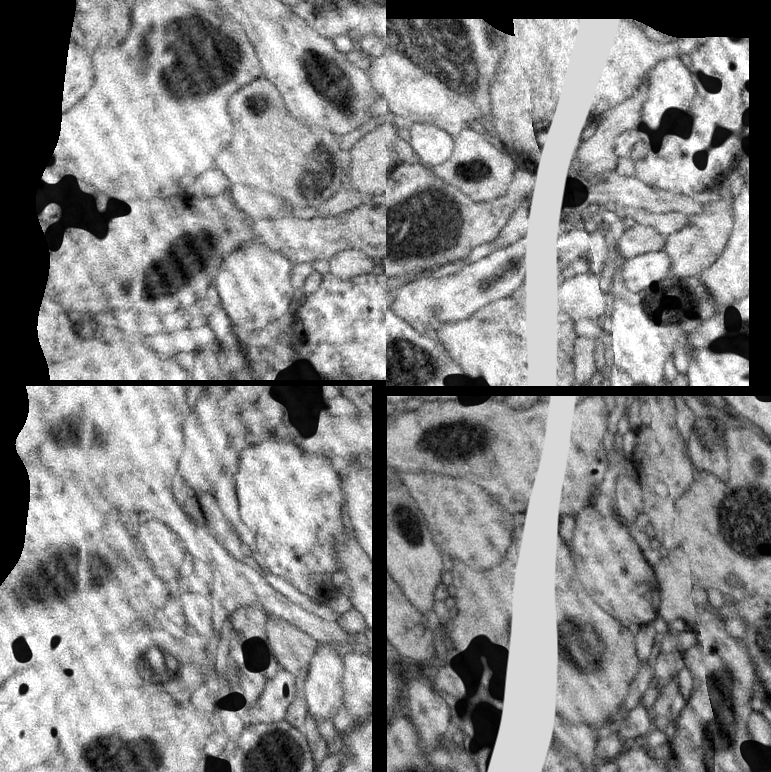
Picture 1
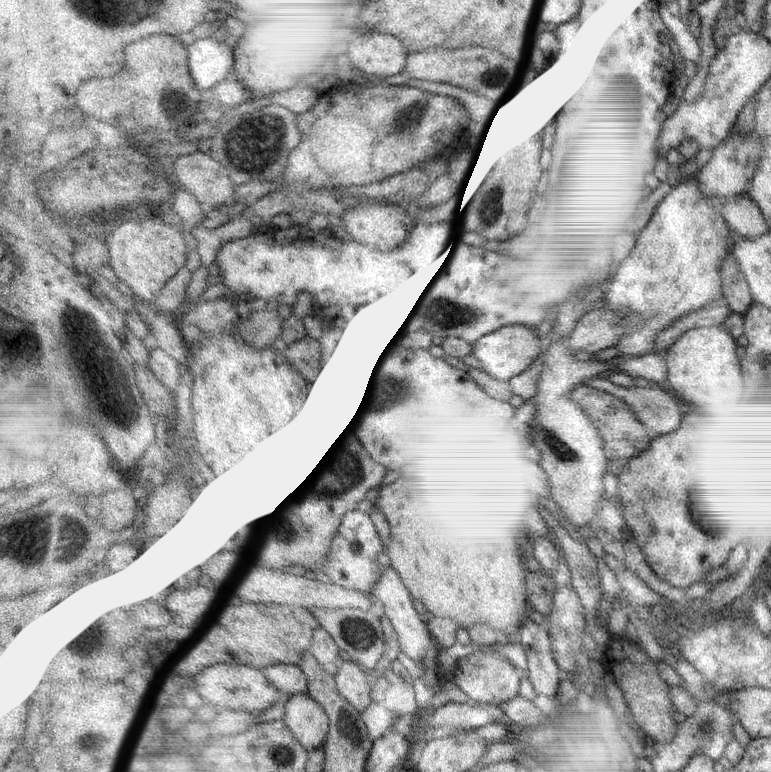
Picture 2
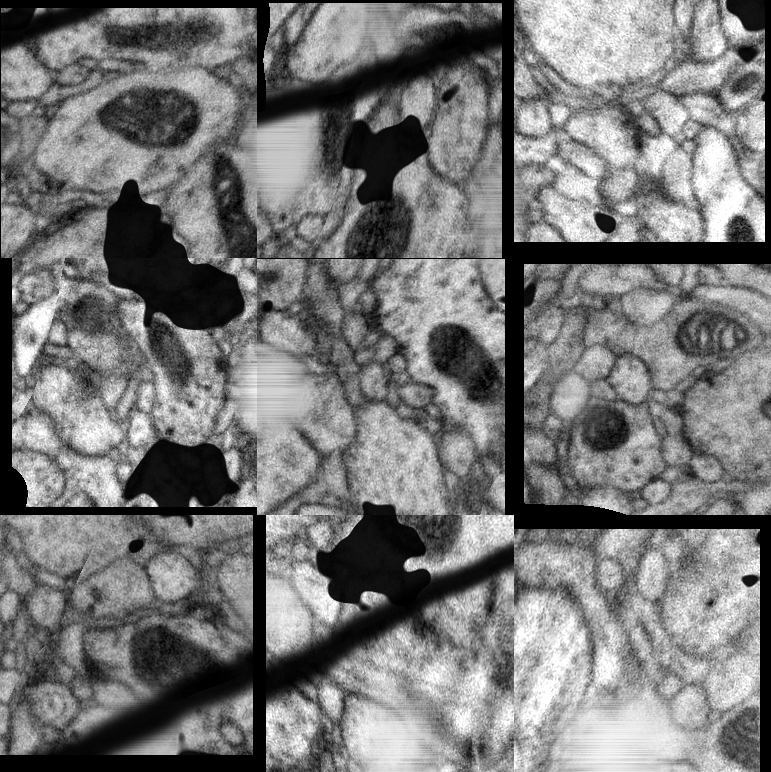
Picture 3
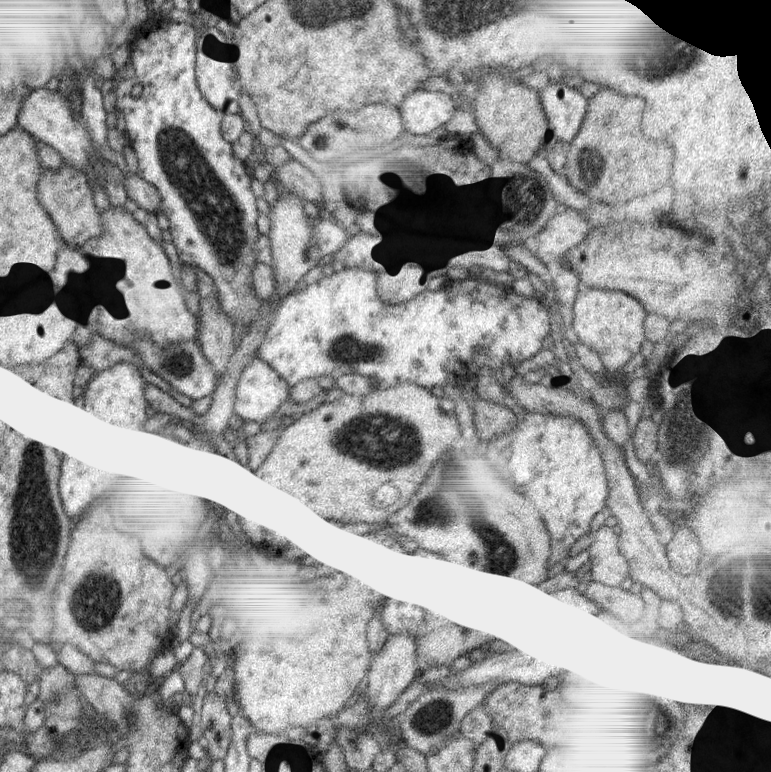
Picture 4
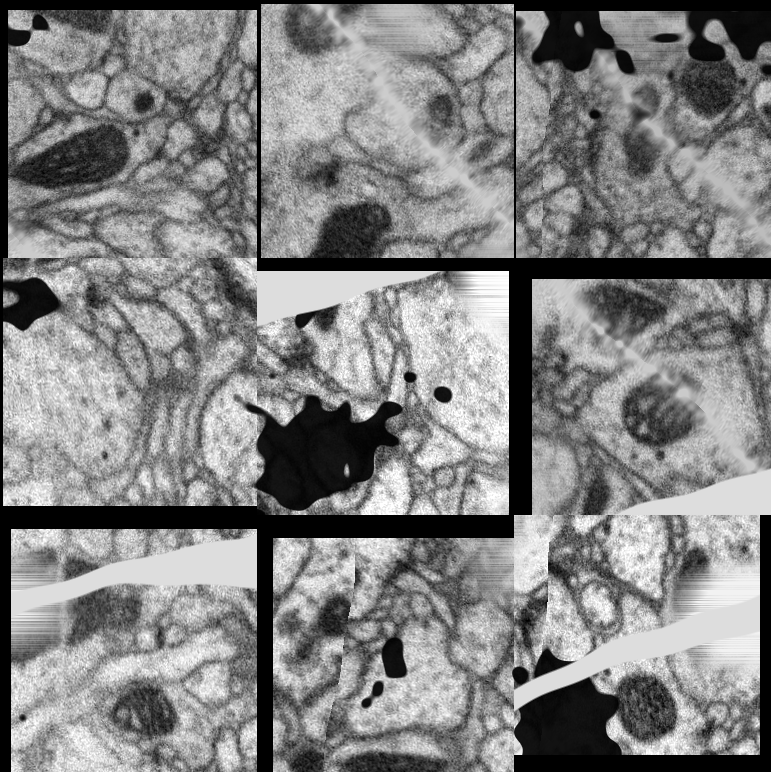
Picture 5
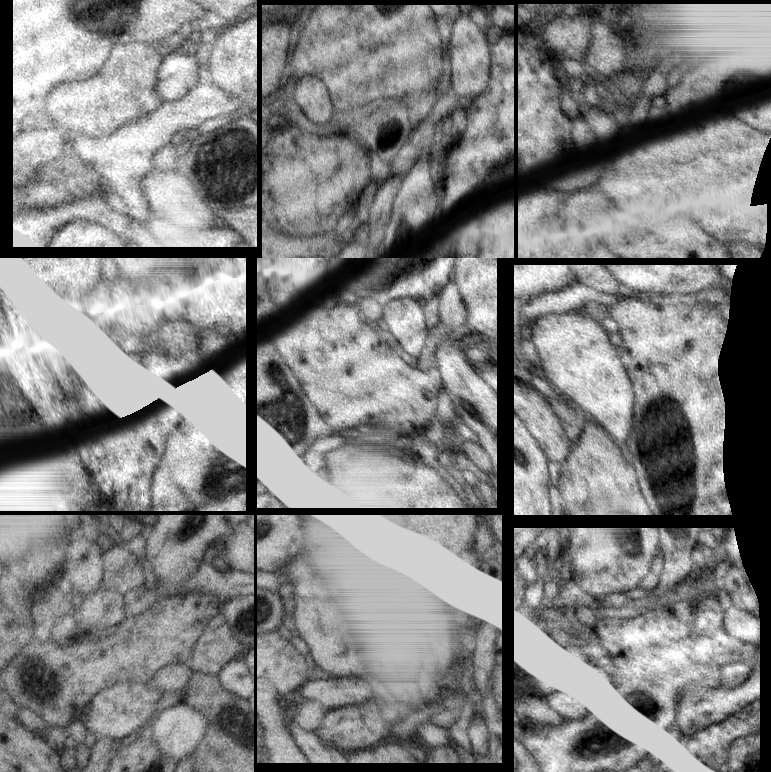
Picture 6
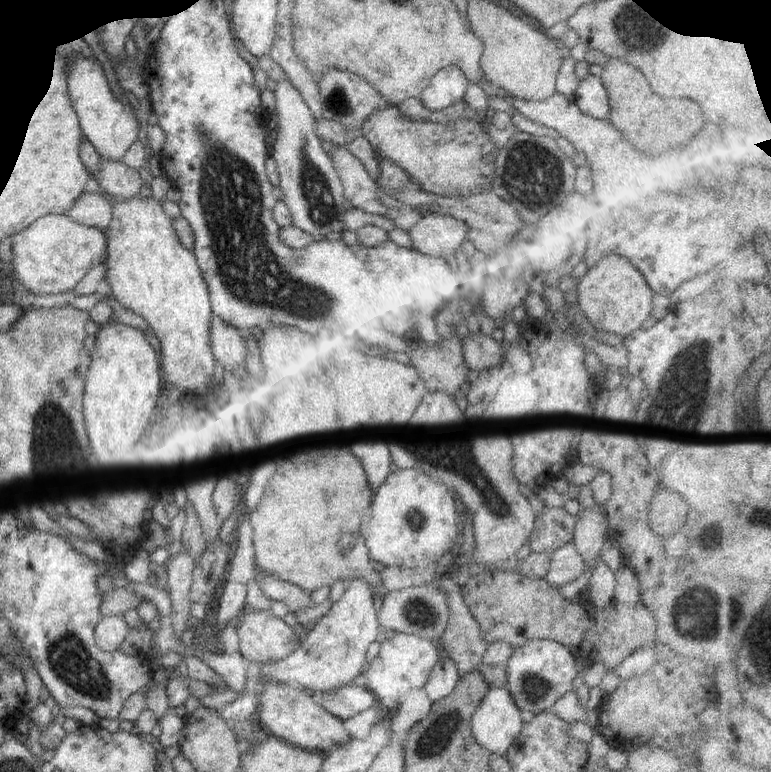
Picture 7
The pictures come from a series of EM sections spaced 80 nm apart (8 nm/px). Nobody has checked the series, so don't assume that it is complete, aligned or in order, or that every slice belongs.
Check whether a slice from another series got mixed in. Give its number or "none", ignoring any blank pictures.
none

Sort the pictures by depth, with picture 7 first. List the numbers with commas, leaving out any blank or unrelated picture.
7, 6, 2, 4, 3, 5, 1

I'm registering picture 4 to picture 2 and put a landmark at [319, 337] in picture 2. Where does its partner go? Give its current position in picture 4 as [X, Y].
[463, 389]

